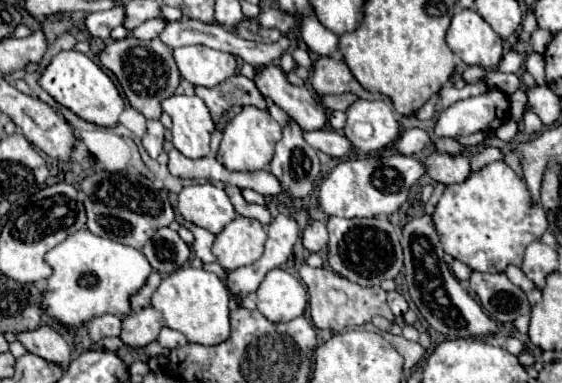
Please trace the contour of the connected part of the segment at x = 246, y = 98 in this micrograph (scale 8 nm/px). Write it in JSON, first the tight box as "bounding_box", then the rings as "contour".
{"bounding_box":[195,74,267,130],"contour":[[[235,74],[235,76],[227,78],[225,82],[221,82],[215,88],[201,88],[199,86],[199,88],[195,88],[195,94],[207,104],[217,130],[221,130],[223,114],[235,104],[239,104],[239,106],[257,106],[261,110],[267,108],[267,100],[257,90],[255,82],[241,76],[241,74]]]}

